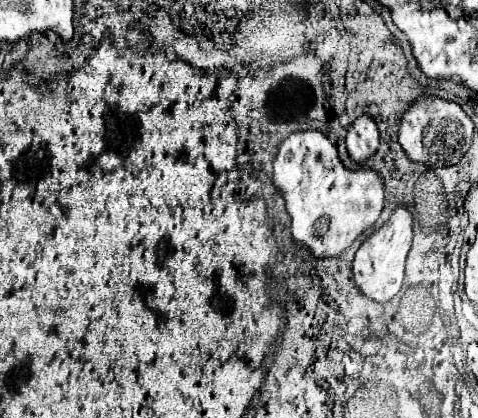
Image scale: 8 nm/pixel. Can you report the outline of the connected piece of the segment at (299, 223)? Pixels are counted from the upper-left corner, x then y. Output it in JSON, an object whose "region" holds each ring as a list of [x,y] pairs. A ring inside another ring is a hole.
{"region":[[[317,130],[295,132],[287,136],[273,162],[273,184],[283,194],[291,214],[293,238],[305,244],[317,258],[335,258],[343,254],[383,210],[385,188],[373,170],[347,170],[333,142]]]}

